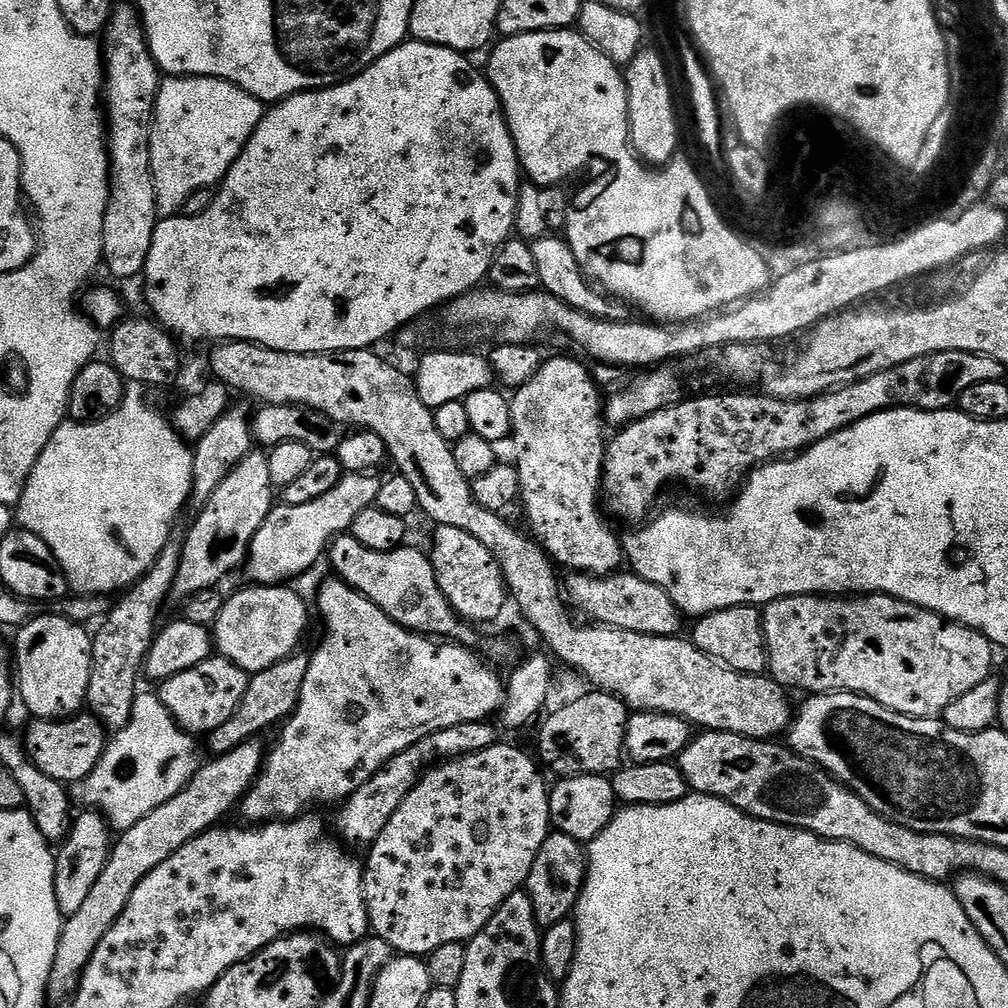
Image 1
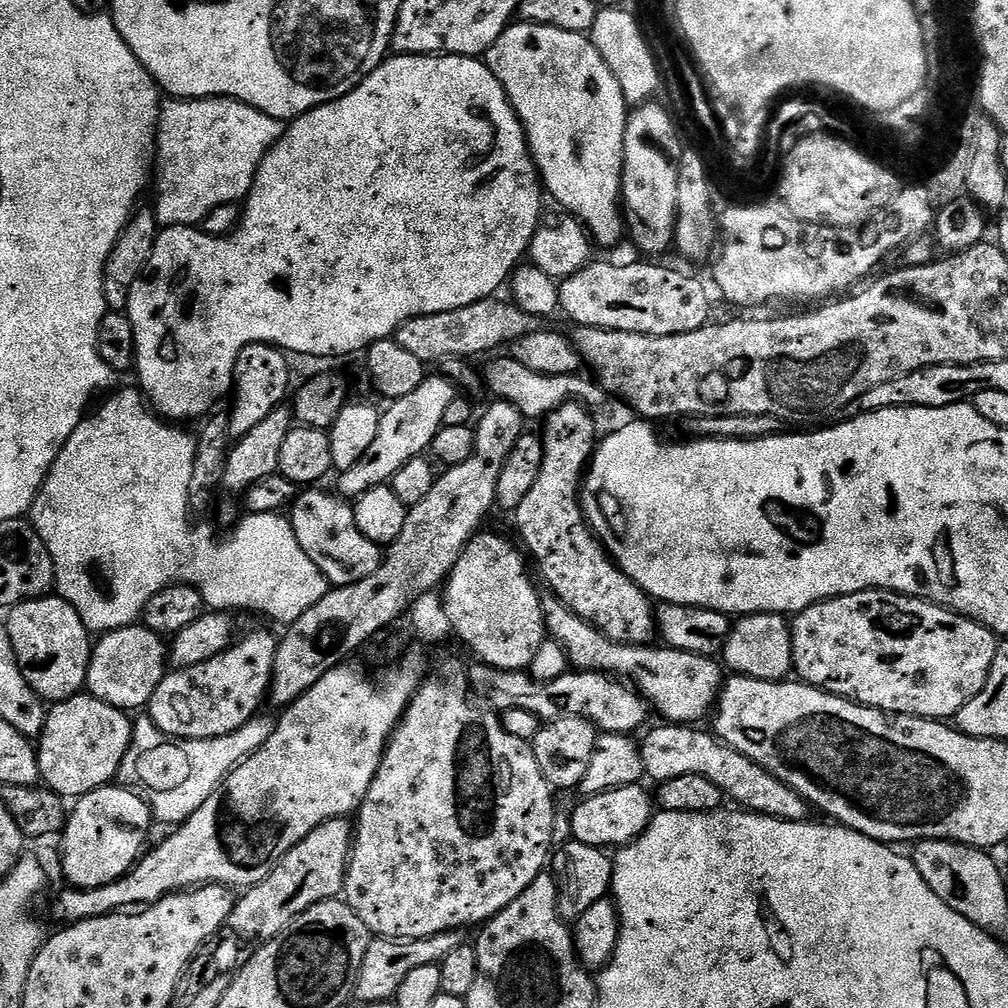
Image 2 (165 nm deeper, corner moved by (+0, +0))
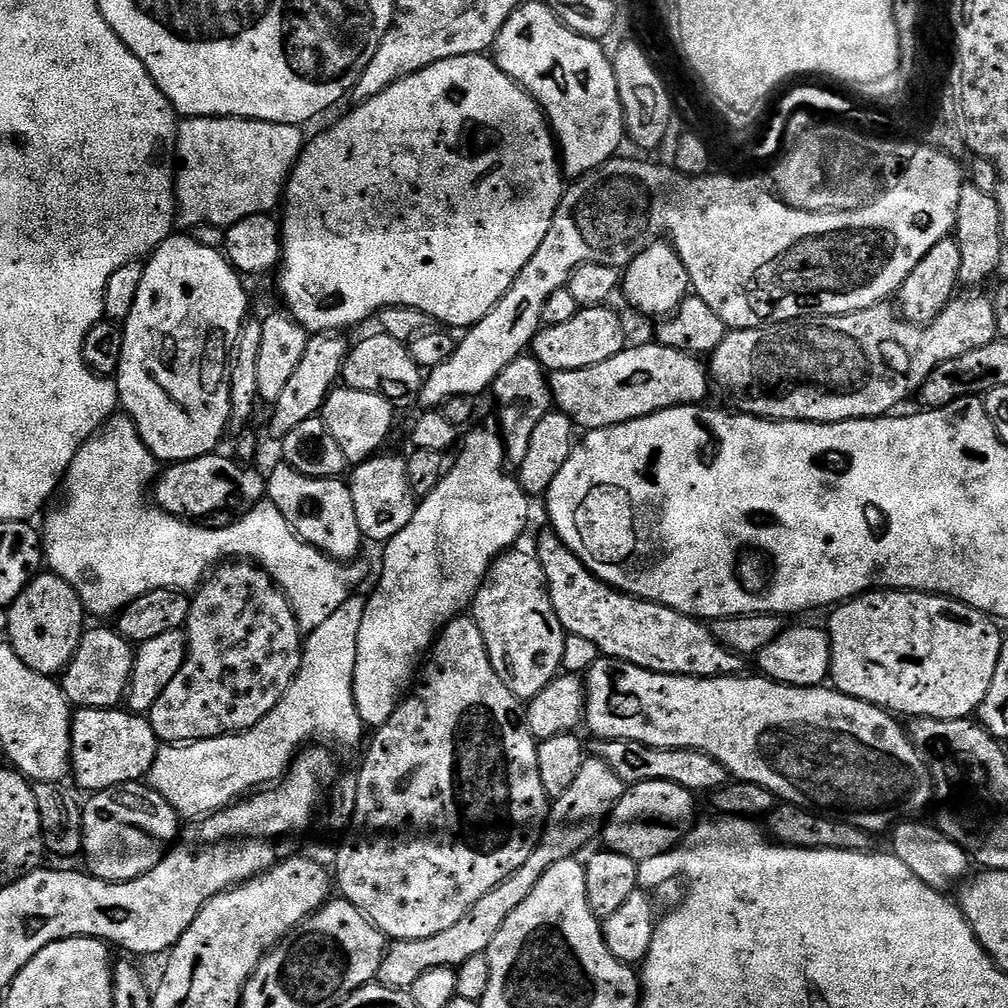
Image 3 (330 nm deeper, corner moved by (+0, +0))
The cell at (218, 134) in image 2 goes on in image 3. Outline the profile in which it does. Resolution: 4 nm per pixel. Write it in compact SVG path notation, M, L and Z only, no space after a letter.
M194 116L179 121L176 130L176 224L191 230L199 224L227 229L251 215L275 213L281 207L288 177L304 149L306 136L294 124L237 120L234 116Z

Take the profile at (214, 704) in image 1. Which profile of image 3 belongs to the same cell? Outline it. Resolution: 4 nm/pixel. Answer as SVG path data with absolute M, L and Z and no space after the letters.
M221 563L195 589L191 602L186 625L188 657L184 660L182 670L174 674L170 686L162 690L158 702L154 702L151 712L146 716L152 723L157 741L164 744L186 744L194 740L209 740L248 731L263 716L270 714L270 710L274 710L300 669L300 624L282 589L259 564Z

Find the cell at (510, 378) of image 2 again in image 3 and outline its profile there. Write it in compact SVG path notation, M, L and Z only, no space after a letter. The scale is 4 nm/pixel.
M653 342L640 344L637 348L625 347L624 351L614 354L614 358L606 358L606 362L598 362L582 370L553 372L548 376L548 387L552 389L552 403L560 413L570 417L577 429L584 428L583 430L593 432L599 428L609 428L638 418L646 418L667 408L680 408L684 404L703 405L707 401L704 399L708 396L710 372L705 365L703 368L700 364L703 363L697 357Z

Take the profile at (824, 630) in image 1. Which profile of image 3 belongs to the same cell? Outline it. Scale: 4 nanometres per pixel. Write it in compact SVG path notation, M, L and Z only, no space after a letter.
M873 590L862 596L853 596L851 600L831 609L832 617L826 623L830 654L832 655L831 683L837 692L853 696L876 704L893 714L907 718L923 718L926 720L966 720L979 709L980 703L986 698L986 690L994 682L994 670L998 670L998 658L1005 637L1000 637L1001 625L987 612L980 612L976 608L963 604L961 600L951 600L948 596L937 596L930 592L901 592L899 590Z

